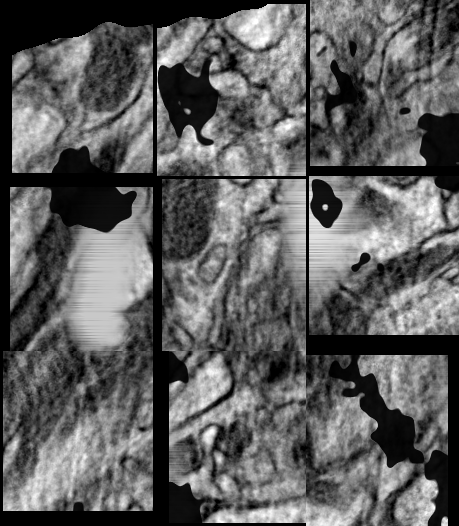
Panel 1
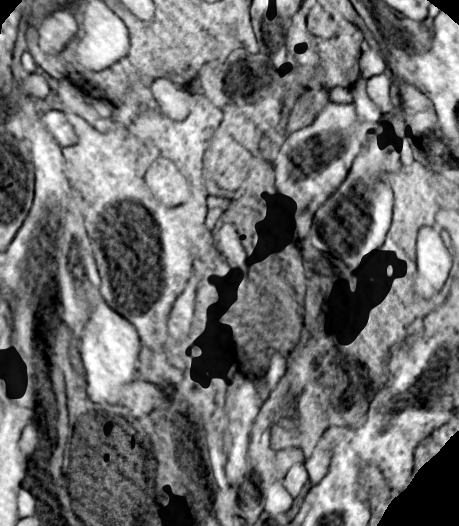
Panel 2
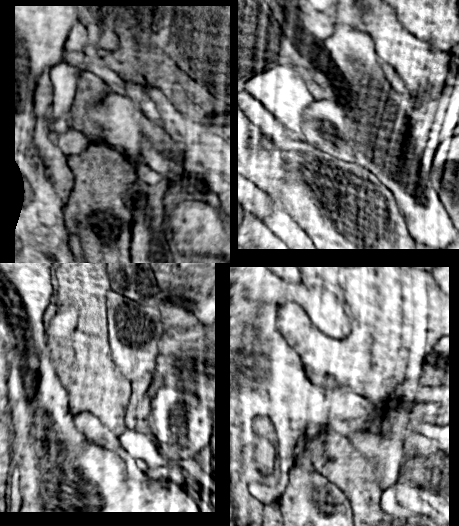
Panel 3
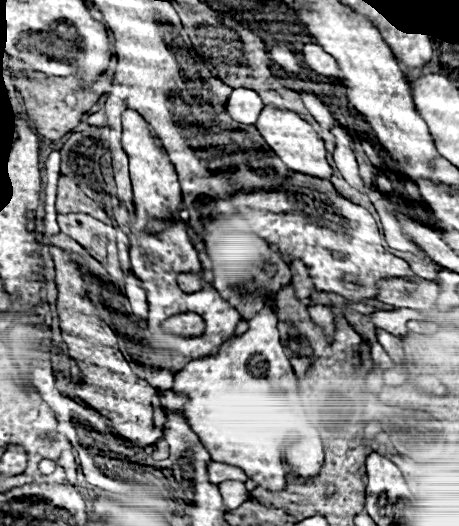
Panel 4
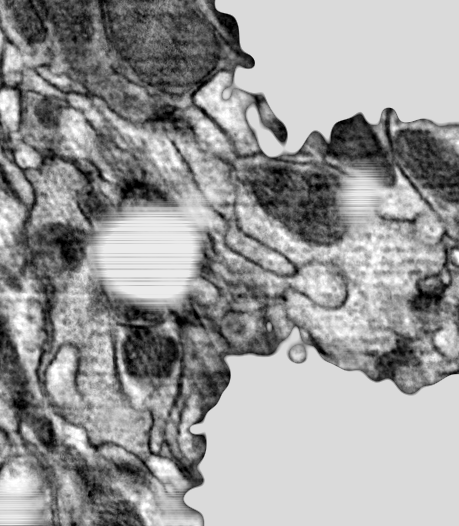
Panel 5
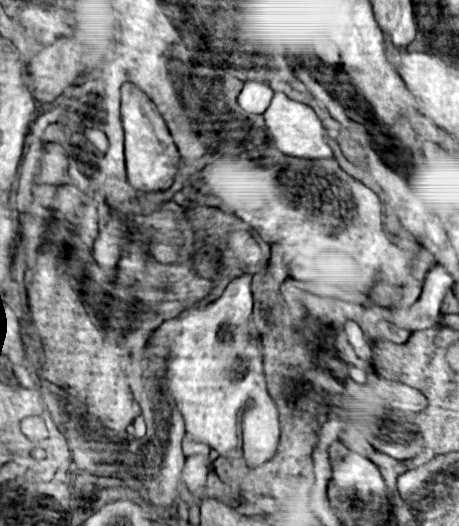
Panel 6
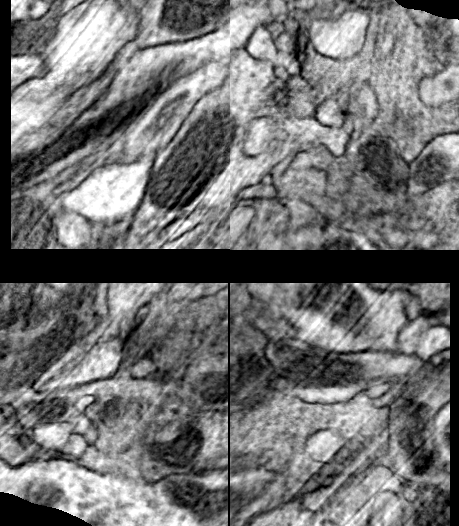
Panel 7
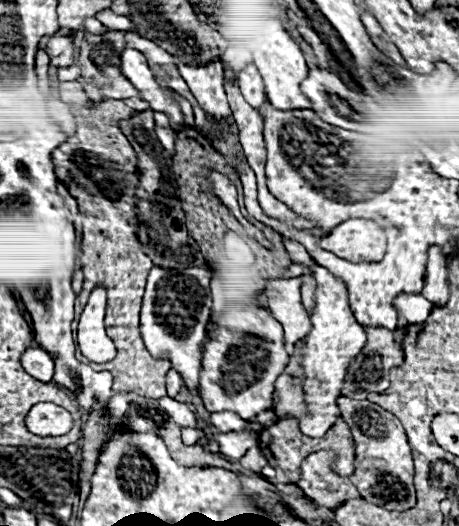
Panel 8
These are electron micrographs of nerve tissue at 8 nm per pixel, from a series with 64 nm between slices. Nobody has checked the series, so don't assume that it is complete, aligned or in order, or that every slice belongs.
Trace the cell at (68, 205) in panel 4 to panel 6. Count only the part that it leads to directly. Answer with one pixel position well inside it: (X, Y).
(52, 169)

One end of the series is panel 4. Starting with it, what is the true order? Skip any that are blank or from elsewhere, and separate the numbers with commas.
4, 6, 1, 7, 2, 8, 5, 3

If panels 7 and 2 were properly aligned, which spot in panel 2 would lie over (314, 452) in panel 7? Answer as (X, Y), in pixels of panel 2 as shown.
(436, 276)

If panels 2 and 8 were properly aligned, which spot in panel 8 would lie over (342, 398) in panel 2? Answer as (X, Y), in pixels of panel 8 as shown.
(84, 160)

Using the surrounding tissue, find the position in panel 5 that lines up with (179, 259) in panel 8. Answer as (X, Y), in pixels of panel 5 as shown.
(145, 316)

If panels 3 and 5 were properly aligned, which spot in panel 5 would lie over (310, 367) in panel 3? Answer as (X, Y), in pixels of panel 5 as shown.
(319, 339)

